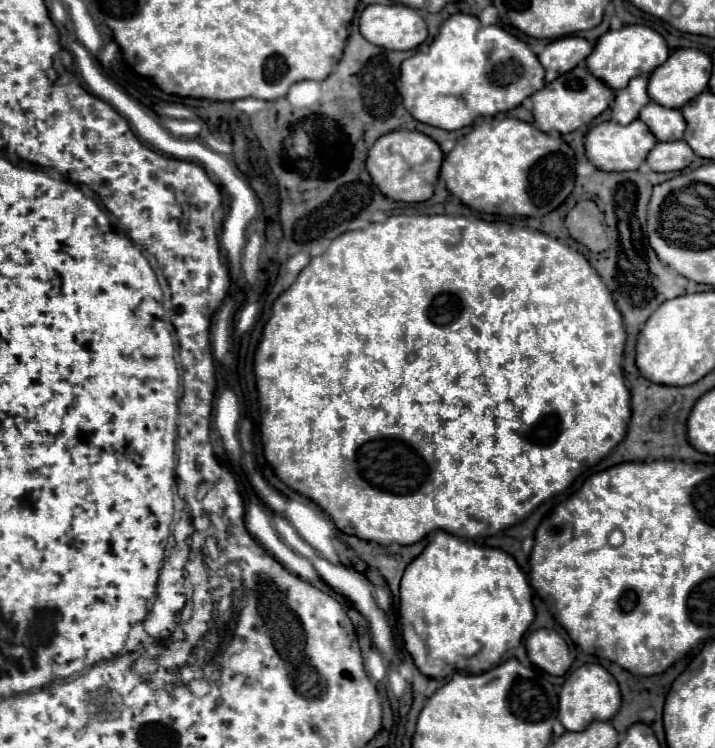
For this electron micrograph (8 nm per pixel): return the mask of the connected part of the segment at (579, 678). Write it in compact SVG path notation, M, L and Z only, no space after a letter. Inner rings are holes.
M581 665L566 678L559 694L559 721L567 731L583 731L591 721L609 721L621 707L615 677L601 665Z

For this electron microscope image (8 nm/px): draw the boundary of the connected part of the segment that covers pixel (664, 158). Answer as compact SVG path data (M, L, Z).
M685 141L657 143L647 155L647 165L653 171L681 171L693 161L693 157L695 153Z

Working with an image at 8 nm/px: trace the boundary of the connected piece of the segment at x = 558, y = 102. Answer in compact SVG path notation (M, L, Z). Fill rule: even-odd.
M581 63L573 71L557 77L557 81L545 85L531 99L533 99L535 125L545 133L555 131L565 135L579 127L589 125L597 115L601 115L611 105L611 89L603 81L597 81L597 77L593 77L585 69L585 63Z

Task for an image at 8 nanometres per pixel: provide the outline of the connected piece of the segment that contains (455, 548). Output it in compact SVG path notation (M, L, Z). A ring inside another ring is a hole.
M437 531L425 551L407 565L400 582L405 647L419 671L433 679L457 671L485 673L507 649L519 647L535 617L532 599L527 575L509 553Z

